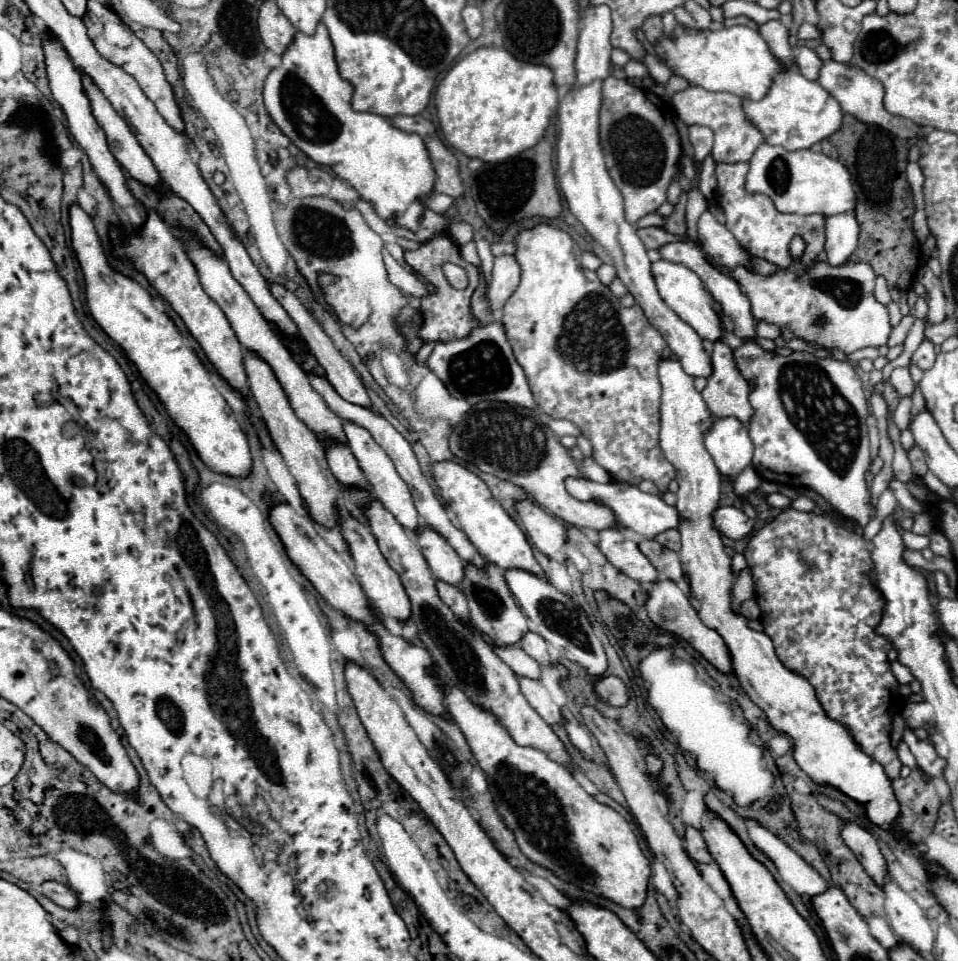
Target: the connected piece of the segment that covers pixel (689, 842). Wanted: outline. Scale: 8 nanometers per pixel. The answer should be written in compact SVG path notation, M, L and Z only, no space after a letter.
M687 827L687 831L685 831L685 849L687 849L689 857L697 863L709 863L711 861L711 855L707 851L707 843L705 843L701 831L697 831L693 827Z

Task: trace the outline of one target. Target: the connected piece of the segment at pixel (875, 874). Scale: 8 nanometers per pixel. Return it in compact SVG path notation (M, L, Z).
M845 821L843 827L841 827L841 837L847 843L847 847L857 855L857 859L865 867L865 871L881 887L883 879L885 879L885 873L887 873L887 863L885 863L873 835L867 829L859 827L857 823Z

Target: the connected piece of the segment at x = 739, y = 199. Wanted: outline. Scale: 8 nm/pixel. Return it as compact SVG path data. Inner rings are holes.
M721 163L715 169L717 181L719 181L717 201L725 211L727 229L735 235L739 245L743 249L747 249L751 255L767 259L781 269L789 267L789 263L791 263L791 257L789 257L791 237L801 235L809 247L807 255L805 255L805 263L811 265L817 259L817 255L823 251L823 245L825 245L825 229L823 229L825 217L823 215L783 215L783 213L779 213L769 197L757 195L757 193L747 193L743 189L747 169L749 169L747 163L733 163L733 165Z

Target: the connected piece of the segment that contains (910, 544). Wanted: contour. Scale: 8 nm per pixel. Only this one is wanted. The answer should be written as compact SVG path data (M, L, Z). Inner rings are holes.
M899 527L899 531L901 531L901 535L903 535L903 541L905 541L905 547L907 549L923 549L923 547L929 547L929 537L925 537L925 535L915 535L915 533L911 533L911 531L903 531L901 527Z

